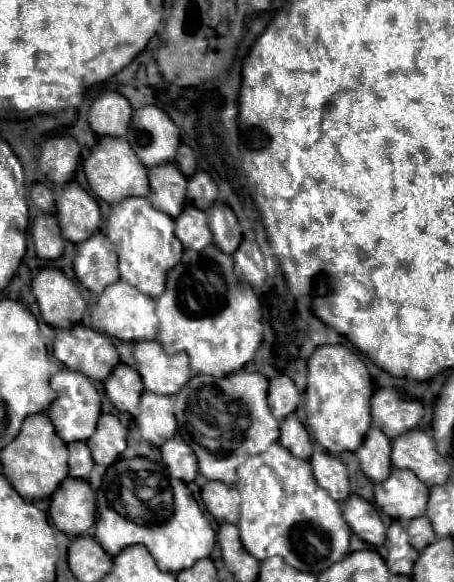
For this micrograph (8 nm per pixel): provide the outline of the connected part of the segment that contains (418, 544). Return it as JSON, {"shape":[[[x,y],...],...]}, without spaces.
{"shape":[[[416,517],[408,523],[408,535],[410,535],[410,545],[416,551],[422,551],[424,547],[432,545],[432,541],[436,541],[436,533],[432,531],[430,523],[426,517]]]}

